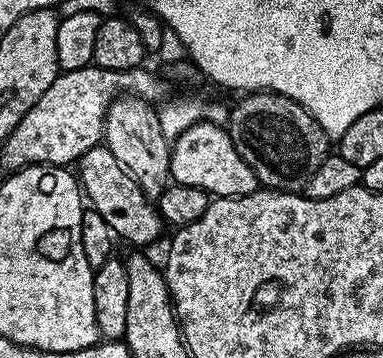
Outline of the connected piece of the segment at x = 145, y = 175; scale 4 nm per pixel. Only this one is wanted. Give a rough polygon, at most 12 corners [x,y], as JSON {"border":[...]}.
{"border":[[136,95],[108,106],[103,142],[149,199],[170,186],[159,110]]}

